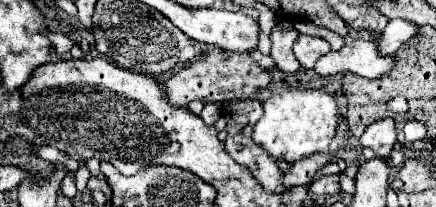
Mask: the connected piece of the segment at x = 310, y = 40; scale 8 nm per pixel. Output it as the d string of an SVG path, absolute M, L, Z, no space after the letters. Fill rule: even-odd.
M301 34L299 40L293 44L293 54L305 70L313 70L313 64L317 62L317 58L329 50L331 50L329 42L319 36Z

